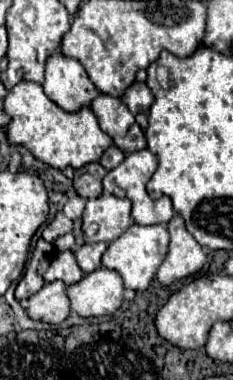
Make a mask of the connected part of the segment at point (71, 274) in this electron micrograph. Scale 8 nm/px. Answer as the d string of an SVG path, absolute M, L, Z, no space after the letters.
M66 250L66 252L60 252L60 254L52 260L50 268L48 268L46 274L44 274L44 282L62 280L64 284L70 286L70 284L76 284L82 276L84 276L84 272L82 272L80 266L76 264L74 254L72 254L70 250Z

